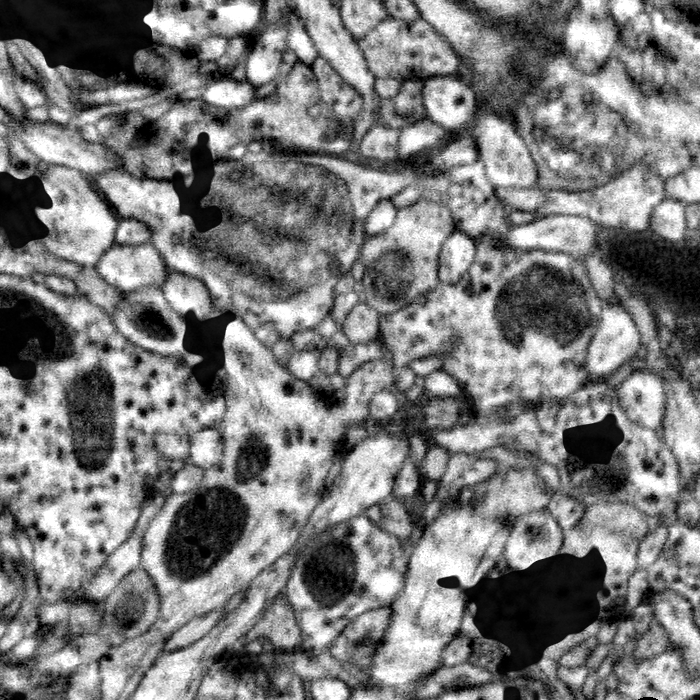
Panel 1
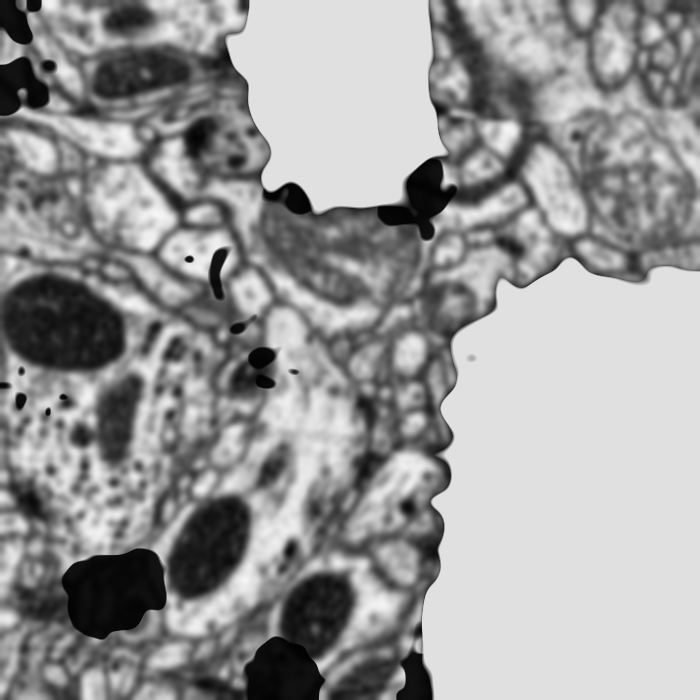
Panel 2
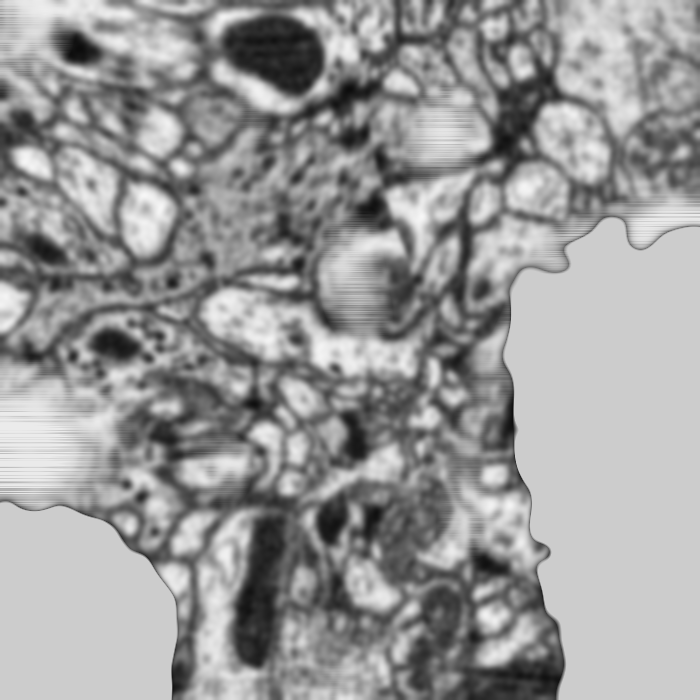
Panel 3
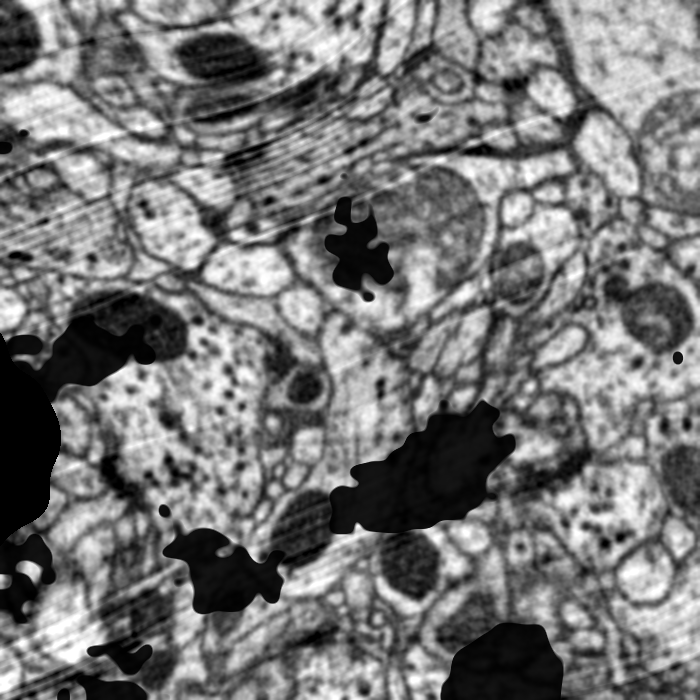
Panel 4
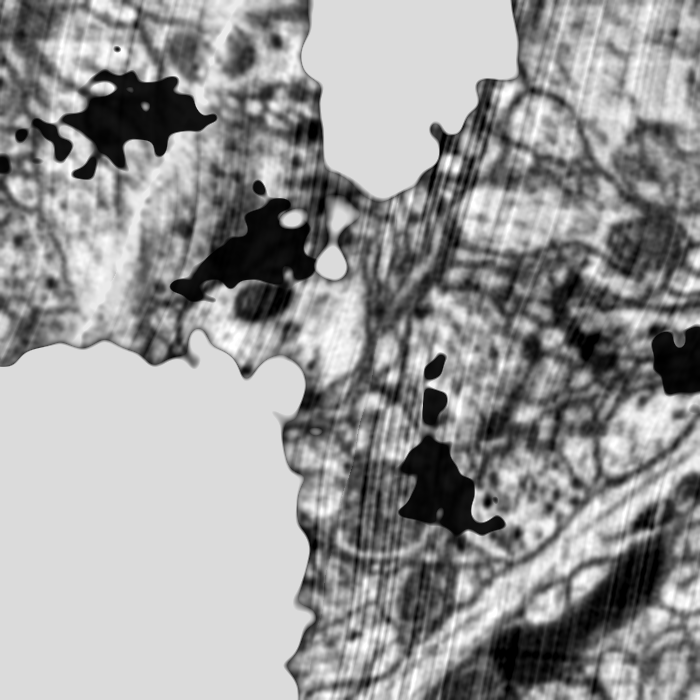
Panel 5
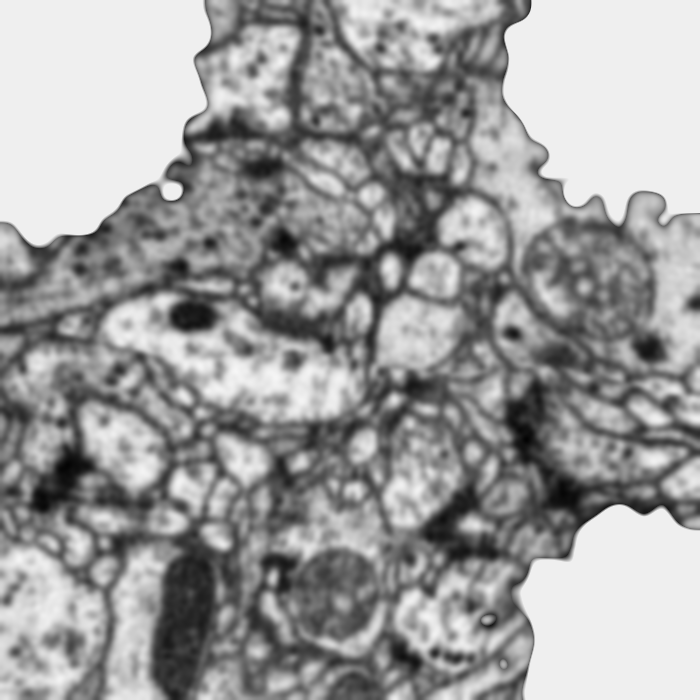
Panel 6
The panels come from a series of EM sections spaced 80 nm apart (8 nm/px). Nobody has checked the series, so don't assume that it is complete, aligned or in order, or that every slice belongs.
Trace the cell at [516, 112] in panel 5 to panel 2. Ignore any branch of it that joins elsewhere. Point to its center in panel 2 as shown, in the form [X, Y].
[549, 178]

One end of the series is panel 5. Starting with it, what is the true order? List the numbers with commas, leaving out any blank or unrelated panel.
5, 6, 3, 4, 2, 1

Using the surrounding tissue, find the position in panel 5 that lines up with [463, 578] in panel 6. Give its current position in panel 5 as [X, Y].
[510, 477]

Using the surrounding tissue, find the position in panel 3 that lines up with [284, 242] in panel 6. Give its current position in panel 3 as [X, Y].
[363, 215]

